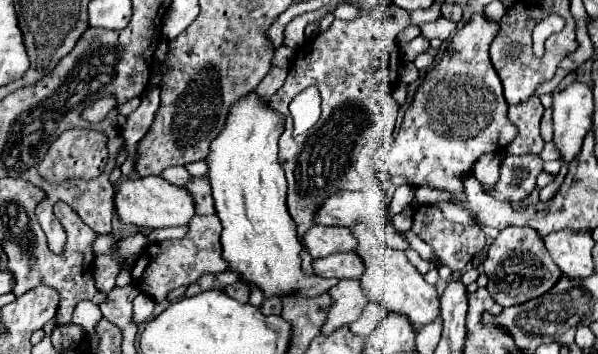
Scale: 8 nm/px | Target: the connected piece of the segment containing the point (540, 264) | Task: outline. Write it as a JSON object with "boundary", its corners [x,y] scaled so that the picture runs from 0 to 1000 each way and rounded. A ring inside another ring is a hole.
{"boundary":[[[849,638],[836,650],[833,672],[819,689],[806,751],[816,780],[819,836],[843,870],[876,859],[886,842],[906,836],[940,780],[933,751],[923,740],[903,655],[886,638]]]}

